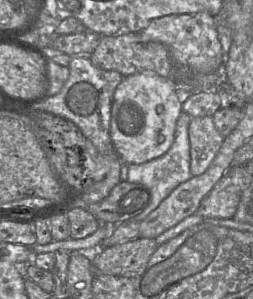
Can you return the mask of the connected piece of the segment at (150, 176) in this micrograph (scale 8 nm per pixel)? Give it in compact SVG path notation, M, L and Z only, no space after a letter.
M182 111L176 123L174 142L164 155L142 164L128 165L127 181L145 186L150 193L148 206L143 212L132 218L133 220L142 222L178 185L193 177L190 172L190 144L188 136L190 120L191 117Z

